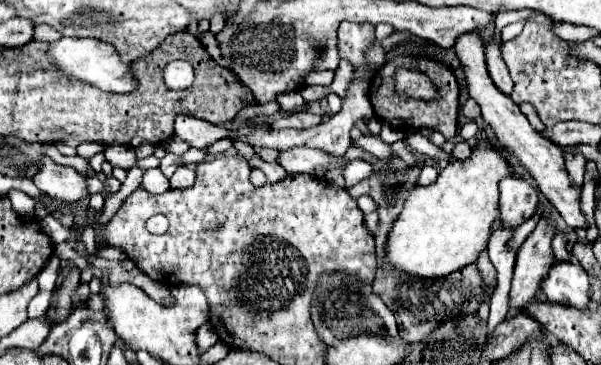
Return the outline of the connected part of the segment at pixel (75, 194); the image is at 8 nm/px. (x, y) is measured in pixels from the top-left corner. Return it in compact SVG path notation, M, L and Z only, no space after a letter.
M48 156L42 158L42 168L32 182L42 194L48 194L62 202L82 202L90 196L86 176L82 176L74 168L52 162Z

